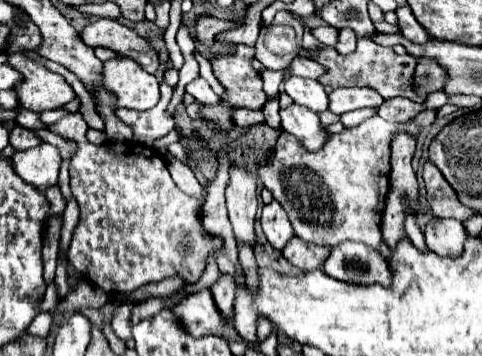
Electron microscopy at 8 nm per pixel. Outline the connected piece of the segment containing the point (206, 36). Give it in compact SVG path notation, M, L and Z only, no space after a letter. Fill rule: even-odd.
M202 17L196 23L196 35L204 45L212 45L214 35L218 35L220 31L226 31L226 29L234 29L234 27L238 27L238 25L234 25L230 21L222 21L216 17Z

